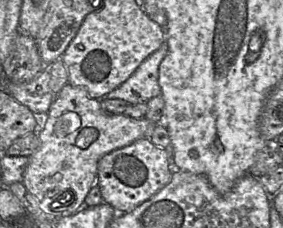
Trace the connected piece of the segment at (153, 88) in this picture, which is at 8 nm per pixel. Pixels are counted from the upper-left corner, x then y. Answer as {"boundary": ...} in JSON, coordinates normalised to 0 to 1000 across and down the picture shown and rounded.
{"boundary":[[[580,184],[572,202],[519,250],[477,316],[420,382],[382,408],[375,434],[428,434],[456,456],[519,452],[569,417],[562,373],[562,289],[594,228]]]}

